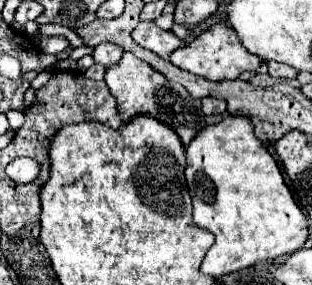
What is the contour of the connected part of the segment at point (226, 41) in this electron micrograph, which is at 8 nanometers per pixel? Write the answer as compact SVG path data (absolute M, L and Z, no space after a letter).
M217 23L211 29L207 29L205 33L201 33L197 39L193 39L189 45L179 47L175 53L169 55L169 61L173 65L177 65L179 69L185 69L193 75L205 77L209 81L225 81L225 79L237 79L243 71L255 71L255 67L259 67L263 61L255 55L251 55L241 43L239 37L235 35L235 31L225 23Z

